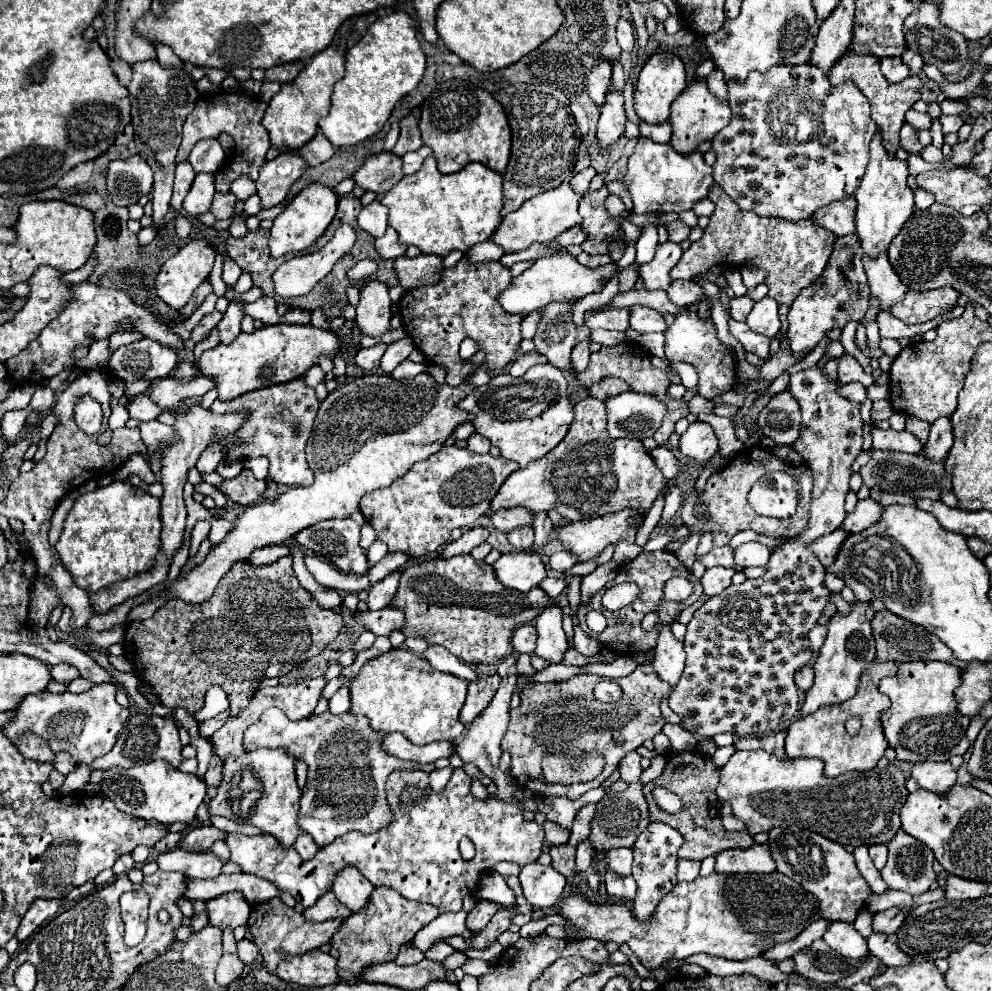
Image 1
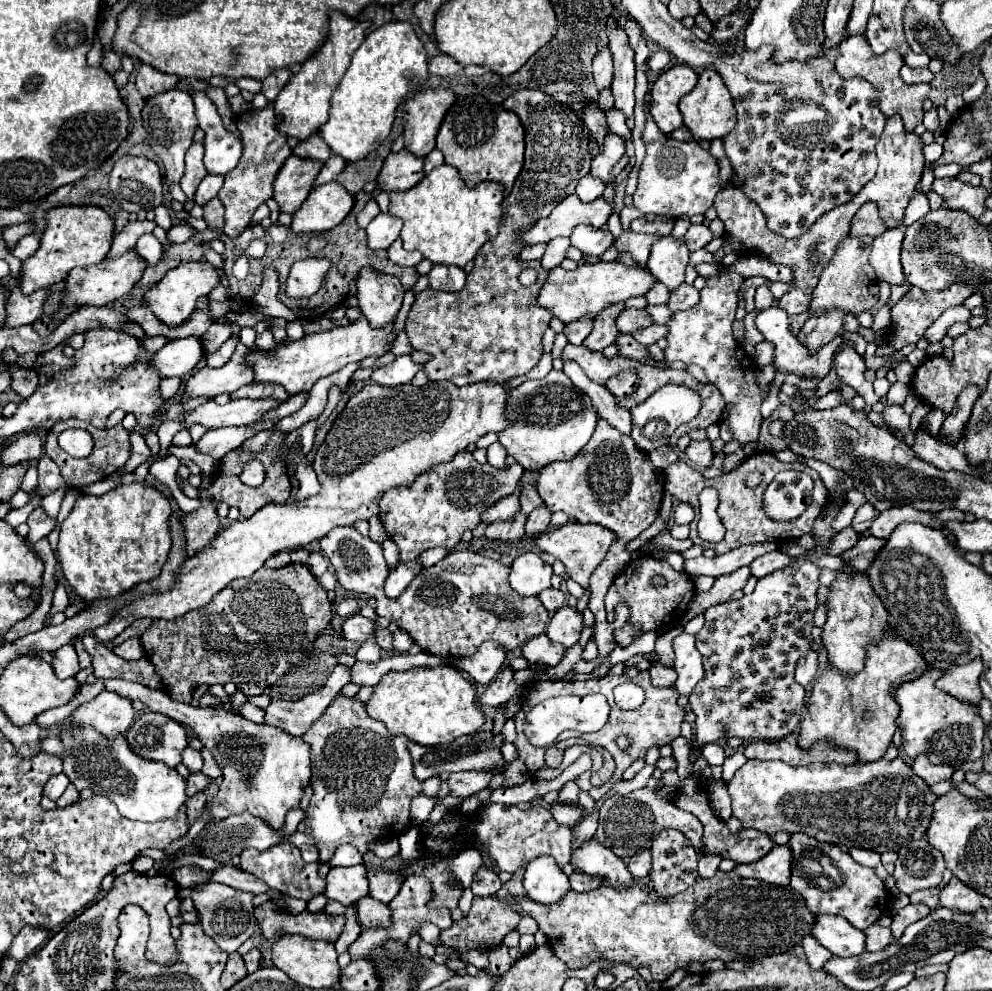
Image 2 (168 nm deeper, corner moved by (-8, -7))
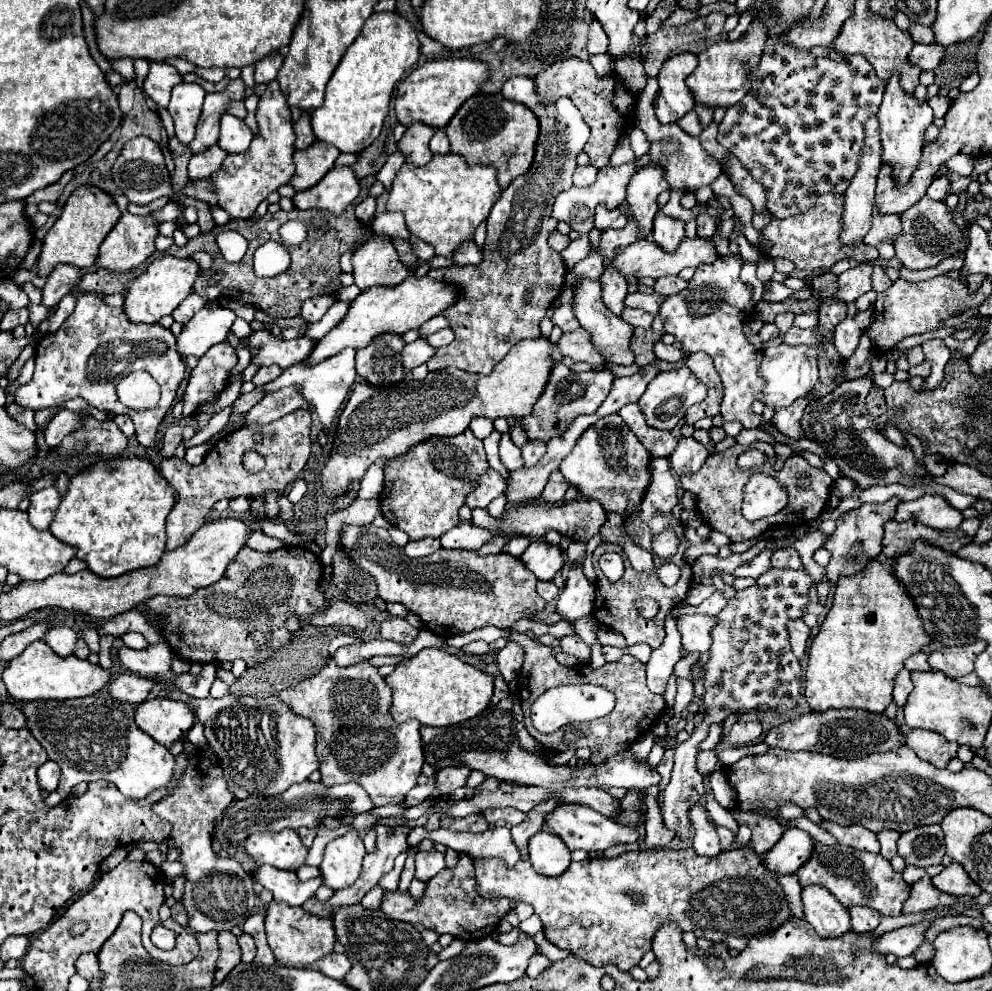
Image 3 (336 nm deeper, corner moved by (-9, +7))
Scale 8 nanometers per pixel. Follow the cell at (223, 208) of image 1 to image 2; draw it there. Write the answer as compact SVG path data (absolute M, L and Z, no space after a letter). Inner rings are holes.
M212 198L202 208L204 208L204 220L206 220L208 228L222 230L222 226L224 226L224 206L222 206L222 202L218 198Z

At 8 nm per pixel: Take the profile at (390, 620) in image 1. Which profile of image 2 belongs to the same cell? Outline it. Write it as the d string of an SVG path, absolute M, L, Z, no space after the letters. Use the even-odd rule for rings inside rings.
M354 614L350 618L344 620L342 624L342 632L346 640L356 640L356 642L366 642L370 638L370 634L374 632L374 624L370 620L366 620L360 614Z

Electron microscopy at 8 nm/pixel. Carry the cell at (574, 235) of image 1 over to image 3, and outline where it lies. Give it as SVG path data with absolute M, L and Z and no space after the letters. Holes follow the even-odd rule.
M603 204L597 206L595 210L595 228L605 230L605 228L623 228L627 224L627 216L617 208L617 210L607 210Z

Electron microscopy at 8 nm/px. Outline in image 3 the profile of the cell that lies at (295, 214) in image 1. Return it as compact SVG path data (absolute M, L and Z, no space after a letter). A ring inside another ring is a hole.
M335 166L313 188L301 194L297 192L293 204L297 210L313 208L339 216L359 196L359 190L359 180L355 178L353 170L349 166Z

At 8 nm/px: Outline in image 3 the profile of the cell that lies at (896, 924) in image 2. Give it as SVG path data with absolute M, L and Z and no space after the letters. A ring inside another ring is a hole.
M925 876L921 878L917 884L913 884L909 898L903 904L901 914L917 914L917 912L925 912L931 908L939 908L945 904L951 904L955 900L955 896L949 896L945 892L939 892L937 888L933 888L931 878Z

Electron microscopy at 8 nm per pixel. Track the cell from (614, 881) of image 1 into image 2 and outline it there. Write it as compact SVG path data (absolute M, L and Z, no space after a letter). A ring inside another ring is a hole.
M590 838L572 850L572 866L592 876L604 876L608 884L616 888L624 888L634 882L622 858L618 858L608 846L600 844L596 838Z

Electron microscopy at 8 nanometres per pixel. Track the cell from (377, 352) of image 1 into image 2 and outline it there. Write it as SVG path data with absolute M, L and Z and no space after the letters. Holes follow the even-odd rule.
M398 356L392 364L374 370L372 374L372 382L380 384L380 386L398 386L398 384L410 384L410 380L414 378L414 374L422 370L422 364L412 362L410 356Z

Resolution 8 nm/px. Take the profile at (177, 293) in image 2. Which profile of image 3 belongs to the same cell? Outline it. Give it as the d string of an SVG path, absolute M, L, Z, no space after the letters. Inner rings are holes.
M165 254L153 260L149 268L139 278L133 278L127 286L123 304L127 318L131 322L159 322L163 316L169 316L193 292L193 282L199 272L199 264L191 258L175 258Z

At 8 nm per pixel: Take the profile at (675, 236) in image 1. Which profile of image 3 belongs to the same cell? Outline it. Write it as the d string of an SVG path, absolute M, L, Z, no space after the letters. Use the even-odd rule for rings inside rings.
M699 214L695 222L697 222L697 236L699 238L711 238L717 230L717 222L709 214Z

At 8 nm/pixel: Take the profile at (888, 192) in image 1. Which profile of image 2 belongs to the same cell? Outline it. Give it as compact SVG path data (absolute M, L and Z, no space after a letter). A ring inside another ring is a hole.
M900 116L886 118L884 132L882 132L878 144L876 144L878 172L856 196L862 196L864 202L868 202L868 200L876 202L878 210L880 210L880 218L890 228L896 228L902 222L908 200L912 198L912 194L914 194L914 190L916 190L916 186L922 178L922 170L924 170L924 164L926 164L924 154L922 154L922 146L924 146L924 142L918 134L904 130L904 124L902 124Z

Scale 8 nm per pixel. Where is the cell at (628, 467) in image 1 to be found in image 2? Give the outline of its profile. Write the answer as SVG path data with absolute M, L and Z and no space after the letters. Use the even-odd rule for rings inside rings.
M602 418L596 424L596 430L584 446L584 450L568 460L568 462L554 462L552 466L546 466L544 472L540 472L540 478L536 482L536 490L544 504L552 512L566 512L570 518L578 522L594 522L614 532L616 542L609 548L606 557L590 576L590 602L588 608L596 616L596 646L598 646L598 666L594 668L596 676L606 676L612 668L612 664L606 660L608 654L616 648L612 630L614 626L606 622L604 612L604 596L608 592L608 586L612 584L612 578L624 570L624 566L630 562L630 552L626 550L628 542L638 538L640 532L644 532L658 516L662 492L664 492L664 474L660 472L660 492L658 492L658 470L652 466L650 458L640 452L630 436L620 434L616 428L612 428Z

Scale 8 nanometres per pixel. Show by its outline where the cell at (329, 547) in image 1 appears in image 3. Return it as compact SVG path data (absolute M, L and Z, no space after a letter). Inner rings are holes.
M347 524L339 534L339 550L343 550L353 564L365 568L377 580L377 592L385 602L401 602L409 612L417 614L433 634L451 638L455 634L479 630L483 626L497 626L507 630L513 622L535 614L539 618L545 610L545 600L537 596L537 578L519 558L499 552L479 556L475 550L437 550L425 558L407 558L387 530L373 524Z

